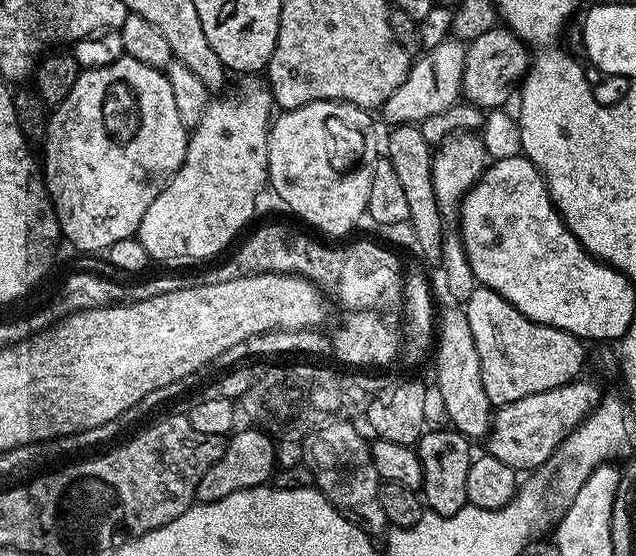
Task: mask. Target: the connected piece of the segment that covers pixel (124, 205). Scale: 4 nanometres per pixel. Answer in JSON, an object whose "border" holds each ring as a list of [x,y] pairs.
{"border":[[[128,55],[108,66],[81,69],[68,98],[49,113],[44,137],[46,193],[58,219],[61,239],[78,252],[102,254],[123,238],[137,237],[140,218],[180,170],[187,139],[188,129],[180,122],[172,86],[168,86],[163,69],[144,66],[144,62]]]}

